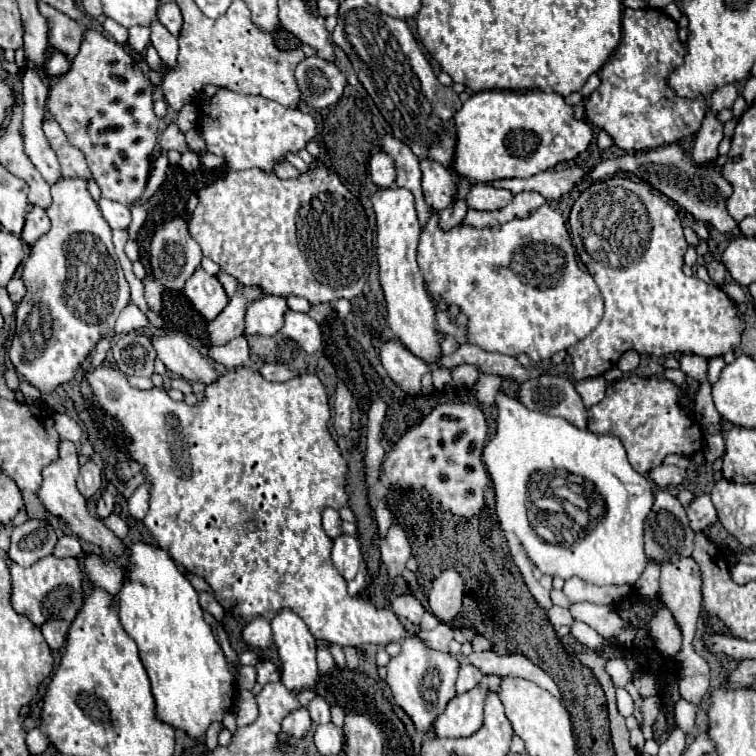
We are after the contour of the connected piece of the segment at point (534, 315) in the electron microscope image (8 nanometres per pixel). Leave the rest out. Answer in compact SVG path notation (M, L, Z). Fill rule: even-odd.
M542 205L538 207L536 211L532 211L528 217L522 217L522 219L512 219L508 223L504 223L502 227L486 227L486 229L474 229L474 227L454 227L452 231L442 231L438 227L438 213L432 215L432 219L428 221L428 225L422 229L420 233L420 245L418 245L418 265L424 273L424 279L430 281L430 291L432 293L438 293L442 295L450 305L458 305L462 313L468 315L468 343L472 345L478 345L486 351L496 351L496 353L504 353L504 355L520 355L520 353L526 353L532 361L544 361L544 359L550 359L554 353L558 351L564 351L572 345L576 345L580 339L584 339L602 319L602 297L600 297L600 291L594 283L594 279L580 271L578 269L578 263L576 263L576 251L572 247L572 241L570 241L570 235L568 235L568 229L566 229L566 223L564 223L564 217L552 209L550 205Z

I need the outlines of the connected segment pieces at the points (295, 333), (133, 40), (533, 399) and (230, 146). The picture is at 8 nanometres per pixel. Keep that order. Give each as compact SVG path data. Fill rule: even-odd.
M288 311L286 321L282 327L282 333L290 339L294 339L300 347L304 347L308 353L314 353L322 347L322 329L320 325L306 313Z
M130 27L128 29L128 43L130 43L130 47L134 49L134 51L138 51L138 53L144 53L146 51L146 47L148 47L148 43L150 43L150 29L148 27Z
M540 375L528 379L518 389L518 399L532 411L548 413L586 429L586 407L574 383L560 375Z
M220 89L214 97L210 97L208 103L198 103L198 129L202 131L206 139L208 153L222 155L226 157L226 167L228 169L264 169L270 171L276 161L284 161L286 151L298 151L304 147L310 139L316 135L316 121L308 115L302 113L300 109L294 107L284 107L276 101L270 101L262 95L238 95L228 89Z

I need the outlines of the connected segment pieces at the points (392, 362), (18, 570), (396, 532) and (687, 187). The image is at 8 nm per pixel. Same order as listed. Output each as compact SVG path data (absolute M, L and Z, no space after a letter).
M388 339L380 347L380 361L386 369L388 377L396 385L408 385L408 393L420 393L422 375L428 371L438 369L436 363L426 363L420 357L412 355L404 343L398 339Z
M48 555L32 567L20 567L18 563L10 565L12 573L12 607L28 617L34 625L44 625L48 619L72 621L84 603L84 573L78 559L68 557L60 559Z
M400 523L390 525L388 535L378 541L378 547L380 547L382 563L386 565L386 569L390 573L390 581L394 581L394 577L398 577L406 569L406 561L412 555L408 535L400 527Z
M664 145L664 147L658 147L658 149L646 151L644 155L626 155L626 157L620 157L620 159L602 161L586 173L584 181L592 183L592 181L598 181L598 177L600 179L610 177L616 171L624 171L632 177L638 177L638 179L650 183L654 189L658 189L660 193L664 193L666 197L676 201L680 207L690 211L696 219L700 219L704 223L712 223L712 227L716 227L722 233L732 231L738 225L728 215L724 201L710 201L710 191L732 191L732 187L722 179L720 167L716 167L716 165L714 167L696 167L692 163L690 155L678 145Z

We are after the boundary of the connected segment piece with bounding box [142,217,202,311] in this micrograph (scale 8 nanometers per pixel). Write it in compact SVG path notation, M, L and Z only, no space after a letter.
M176 217L168 223L164 223L162 227L158 227L158 231L152 237L150 243L150 265L152 265L152 273L146 275L142 279L144 283L144 297L148 301L148 307L152 311L160 311L162 309L162 295L164 291L178 291L184 287L184 283L192 277L192 273L200 267L200 259L202 259L202 251L200 245L190 237L188 233L188 225L184 219Z

